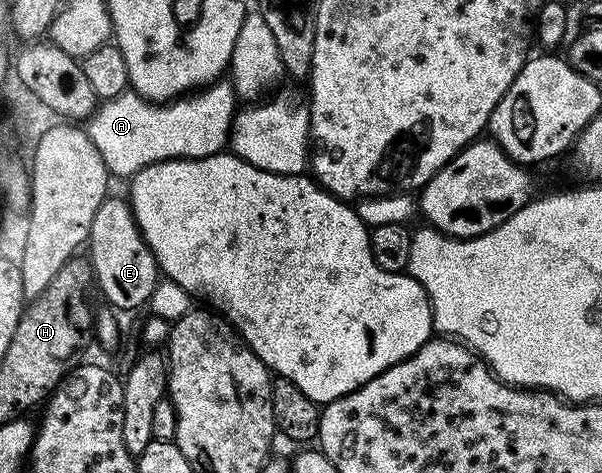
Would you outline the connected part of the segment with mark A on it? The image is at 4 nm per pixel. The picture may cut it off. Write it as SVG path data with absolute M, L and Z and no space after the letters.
M219 81L178 100L165 104L150 103L133 91L125 91L114 99L105 100L92 114L86 125L86 132L100 155L104 158L107 170L113 176L134 175L148 164L168 159L201 159L204 156L219 154L229 142L229 135L238 98L233 85L228 81Z

